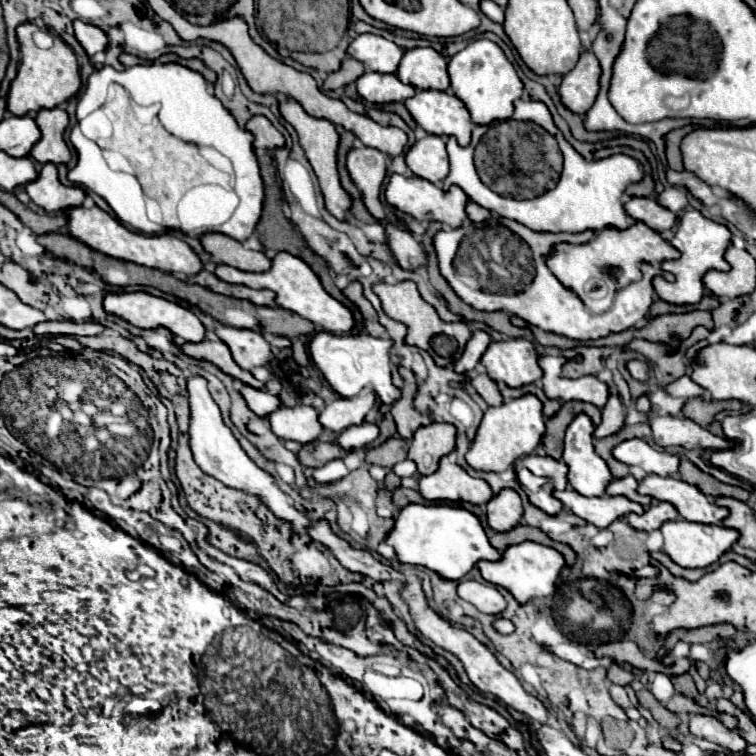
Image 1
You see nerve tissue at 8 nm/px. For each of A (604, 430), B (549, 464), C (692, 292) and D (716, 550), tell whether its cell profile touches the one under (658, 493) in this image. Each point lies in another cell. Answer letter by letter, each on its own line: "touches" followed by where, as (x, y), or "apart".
A: apart
B: apart
C: apart
D: touches (698, 522)

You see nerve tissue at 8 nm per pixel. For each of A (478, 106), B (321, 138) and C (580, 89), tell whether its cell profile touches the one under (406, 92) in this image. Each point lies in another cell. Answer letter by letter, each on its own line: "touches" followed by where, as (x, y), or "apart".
A: apart
B: apart
C: apart

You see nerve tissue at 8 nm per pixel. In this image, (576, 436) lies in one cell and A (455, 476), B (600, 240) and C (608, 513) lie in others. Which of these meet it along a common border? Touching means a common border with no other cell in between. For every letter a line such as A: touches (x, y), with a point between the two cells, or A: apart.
A: apart
B: apart
C: touches (584, 495)

